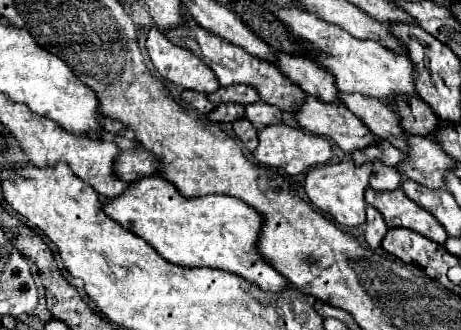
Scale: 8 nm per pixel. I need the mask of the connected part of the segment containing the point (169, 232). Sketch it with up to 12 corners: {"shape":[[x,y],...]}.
{"shape":[[160,175],[104,211],[166,261],[290,283],[258,253],[264,217]]}

